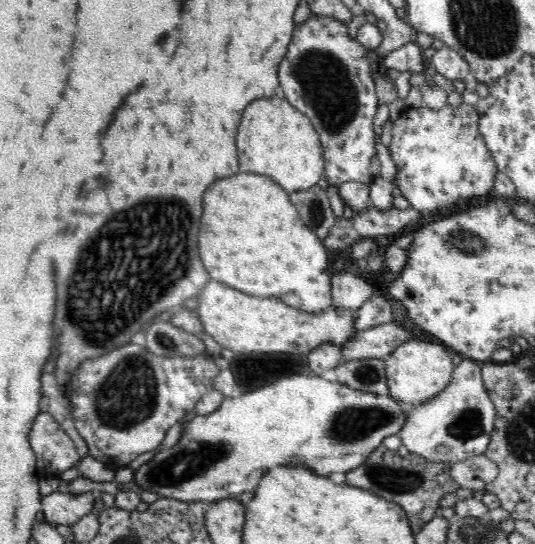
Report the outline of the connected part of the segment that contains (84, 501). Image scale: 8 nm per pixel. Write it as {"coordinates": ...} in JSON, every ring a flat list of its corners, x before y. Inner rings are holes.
{"coordinates":[[43,491,41,510,46,518,45,523,53,526,65,524,70,527,77,520,81,520,85,514,94,512,93,504,98,496,92,492,63,494,59,491]]}

